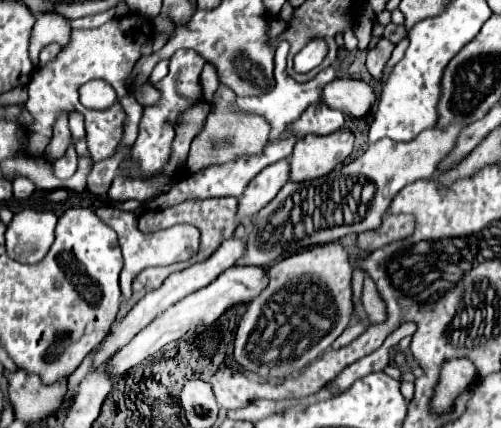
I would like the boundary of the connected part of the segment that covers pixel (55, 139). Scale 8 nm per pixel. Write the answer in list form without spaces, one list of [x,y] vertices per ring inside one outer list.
[[[59,113],[59,115],[61,116],[57,119],[58,122],[53,126],[51,141],[45,149],[46,162],[50,164],[64,155],[71,140],[67,113]]]

